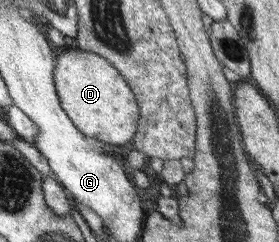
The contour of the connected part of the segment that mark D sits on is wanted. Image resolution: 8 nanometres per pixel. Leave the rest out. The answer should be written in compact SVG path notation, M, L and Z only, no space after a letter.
M71 47L57 58L56 80L62 107L73 123L87 136L112 145L128 143L140 126L136 94L124 76L101 55Z

